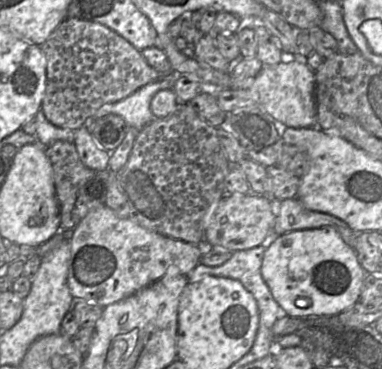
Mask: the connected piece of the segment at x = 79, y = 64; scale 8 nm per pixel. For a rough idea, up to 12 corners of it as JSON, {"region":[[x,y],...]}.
{"region":[[66,17],[38,46],[41,110],[75,130],[169,75],[107,26]]}

